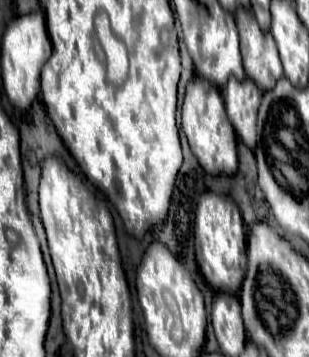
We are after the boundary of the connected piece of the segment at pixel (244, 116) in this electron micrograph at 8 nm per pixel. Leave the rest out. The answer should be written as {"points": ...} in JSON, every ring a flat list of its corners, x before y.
{"points":[[229,80,225,90,223,90,223,100,225,100,225,110,227,116,239,136,239,140,255,150,257,146,257,108,261,100,261,92,251,80]]}

